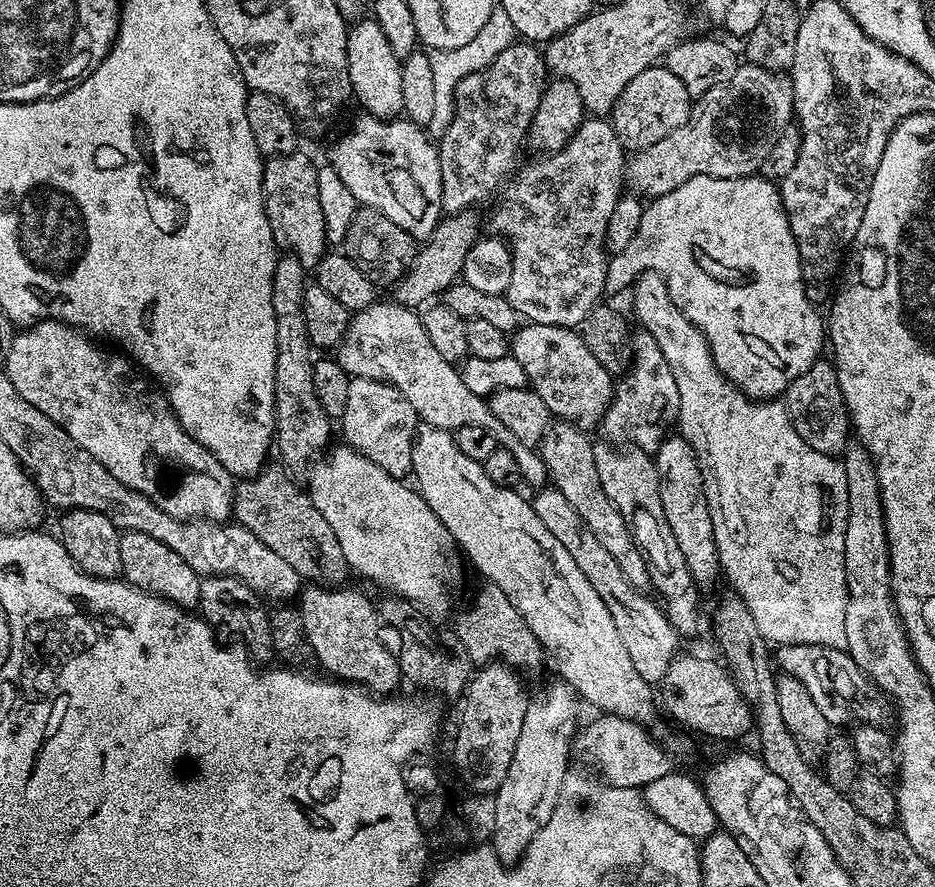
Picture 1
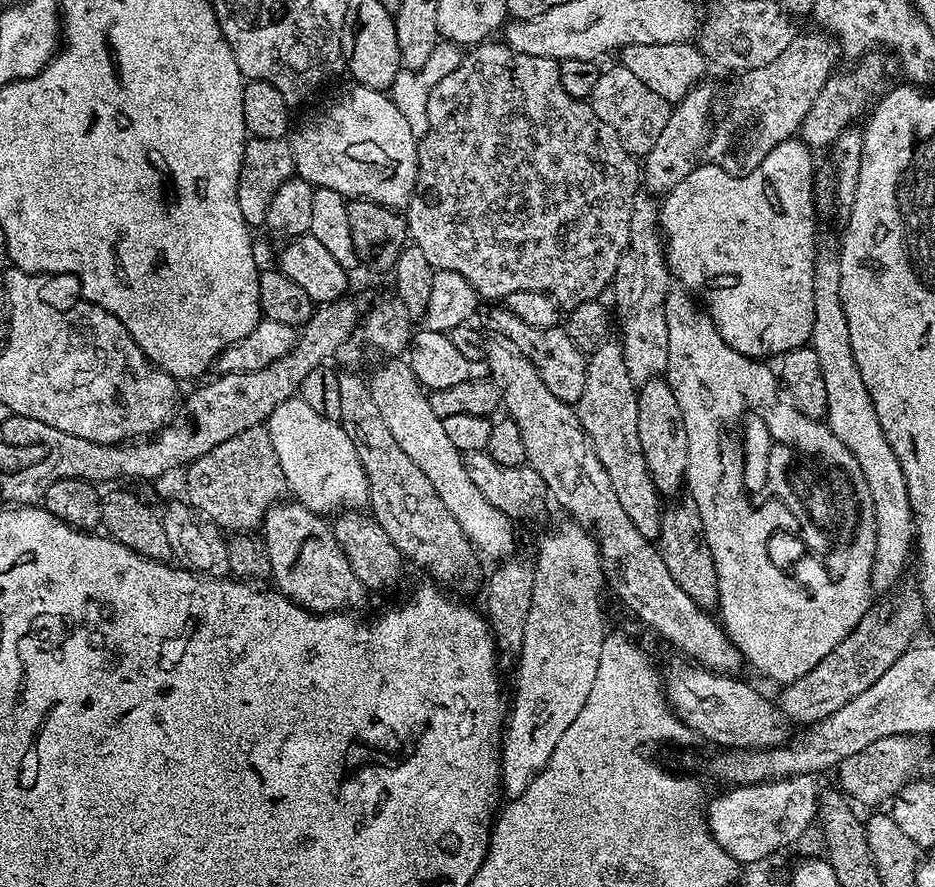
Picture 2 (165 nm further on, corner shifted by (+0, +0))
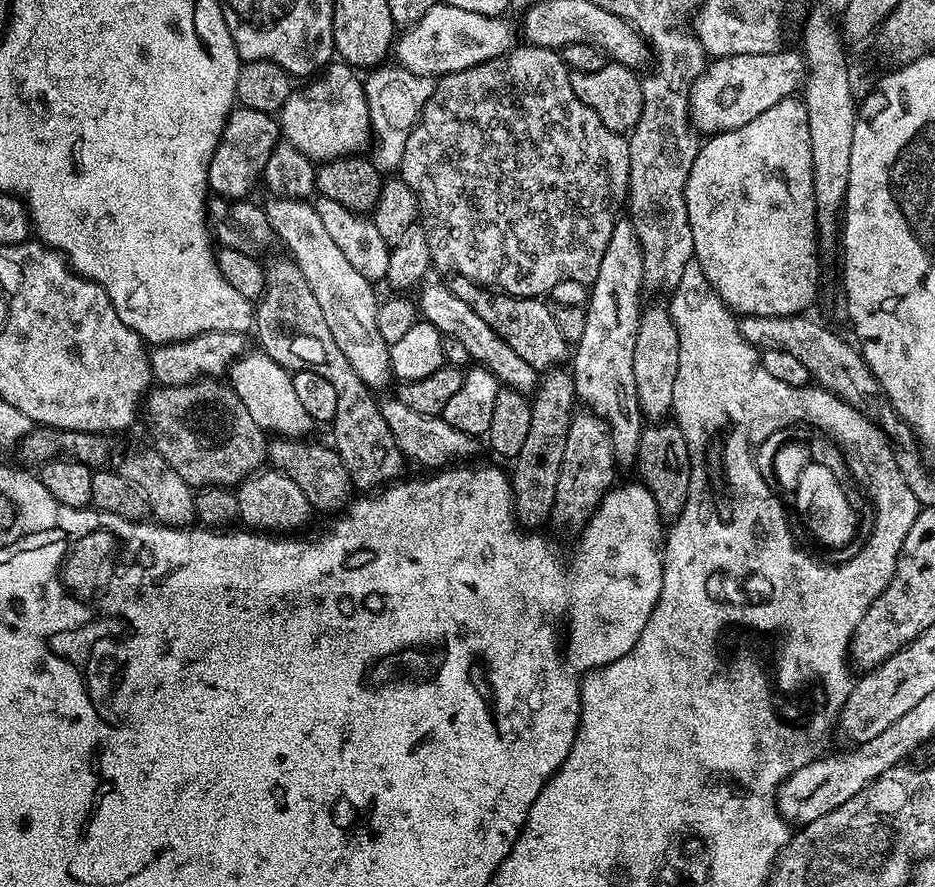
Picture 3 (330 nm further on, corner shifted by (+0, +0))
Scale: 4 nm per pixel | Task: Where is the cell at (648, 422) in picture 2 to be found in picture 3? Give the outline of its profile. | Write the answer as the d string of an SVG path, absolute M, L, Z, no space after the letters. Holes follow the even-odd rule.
M662 303L653 308L645 307L640 314L638 334L634 338L634 386L638 394L640 414L648 422L660 422L672 411L674 402L674 378L678 378L679 342L678 331L669 309Z

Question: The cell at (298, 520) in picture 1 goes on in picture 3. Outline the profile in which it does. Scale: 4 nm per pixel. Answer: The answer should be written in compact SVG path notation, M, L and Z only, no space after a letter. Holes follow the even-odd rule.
M201 378L180 386L153 387L143 397L142 412L142 420L148 423L148 432L152 435L151 447L160 452L170 466L174 466L182 482L189 484L193 490L212 485L236 486L253 472L263 469L268 460L270 440L265 429L254 422L250 410L242 406L242 398L238 398L231 383L223 379Z

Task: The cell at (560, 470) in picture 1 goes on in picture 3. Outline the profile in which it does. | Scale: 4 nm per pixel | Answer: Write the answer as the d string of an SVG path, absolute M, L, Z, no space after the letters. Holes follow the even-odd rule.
M447 283L427 284L423 285L425 288L421 290L420 300L418 299L419 315L427 320L437 333L458 338L458 342L466 346L469 357L477 365L489 368L501 385L516 388L525 394L535 393L538 369L530 366L530 362L526 362L526 358L521 358L512 347L506 346L503 338L494 330L490 330L490 326L486 326L483 318L478 318L478 314L474 314L474 310L470 310L470 306L466 306L466 302L458 298L458 294L449 290Z

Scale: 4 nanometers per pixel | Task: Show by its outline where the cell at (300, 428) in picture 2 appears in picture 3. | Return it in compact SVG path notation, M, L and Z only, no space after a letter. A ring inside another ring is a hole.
M248 350L244 355L237 356L230 365L230 383L238 398L242 398L242 406L250 410L254 422L258 422L258 426L269 433L276 432L272 434L280 438L304 438L314 428L310 414L306 414L302 402L298 402L294 395L292 373L270 359L266 353Z

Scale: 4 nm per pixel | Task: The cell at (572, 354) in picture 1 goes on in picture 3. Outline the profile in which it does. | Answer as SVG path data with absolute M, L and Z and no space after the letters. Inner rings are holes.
M452 276L447 285L450 291L458 294L458 298L462 298L462 302L466 302L466 306L470 306L470 310L474 310L474 314L478 314L478 318L486 321L490 330L503 338L506 346L512 347L521 358L526 358L530 366L538 370L555 368L563 361L560 359L564 355L564 359L569 355L570 345L558 330L555 311L551 307L548 309L543 299L535 296L509 296L506 292L475 284L465 276Z

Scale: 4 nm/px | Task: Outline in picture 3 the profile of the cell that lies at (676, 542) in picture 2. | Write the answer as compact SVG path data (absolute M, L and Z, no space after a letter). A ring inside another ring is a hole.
M652 422L645 427L643 434L640 435L640 446L636 451L634 467L640 471L639 479L644 487L650 490L661 517L676 516L684 507L689 507L692 459L688 453L686 438L675 422Z

